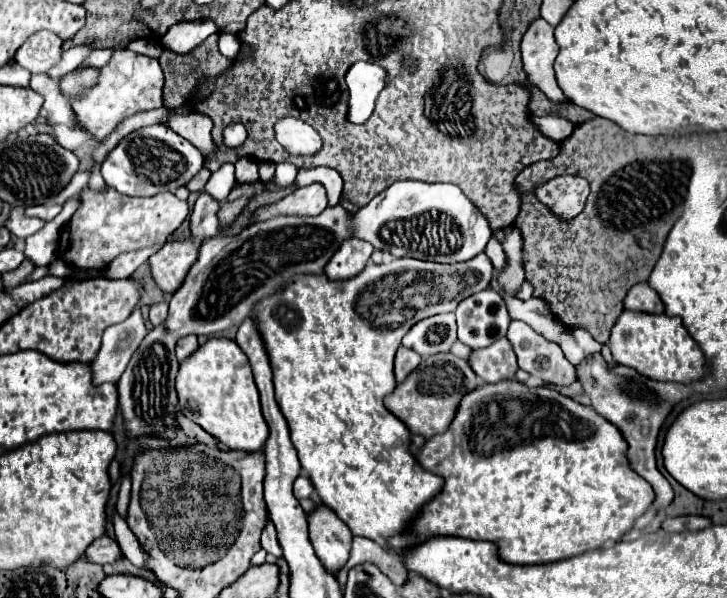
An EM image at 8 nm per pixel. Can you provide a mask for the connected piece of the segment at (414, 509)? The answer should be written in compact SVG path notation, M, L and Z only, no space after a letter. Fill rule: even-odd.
M481 253L481 257L475 257L475 259L465 261L465 263L455 263L455 265L441 265L441 263L431 263L431 261L419 261L419 259L403 257L403 259L391 261L389 265L369 263L359 275L355 275L353 279L345 279L345 281L331 281L331 279L327 279L325 273L321 273L321 275L313 275L313 273L309 273L309 275L301 275L301 273L293 275L283 285L281 291L273 293L267 299L257 301L253 305L253 309L251 309L251 319L257 323L257 331L259 331L261 339L263 339L265 351L269 355L269 363L271 363L271 371L273 371L273 385L275 385L275 399L279 403L279 409L281 409L283 417L287 419L287 425L289 425L289 431L291 431L291 441L293 441L293 445L297 449L301 467L309 473L309 479L313 481L313 487L319 493L321 501L327 507L331 507L339 515L339 519L343 519L343 523L351 529L351 533L357 535L357 537L367 537L367 539L371 539L375 543L379 543L383 549L387 549L387 539L391 539L393 535L401 533L407 527L407 523L415 517L415 513L419 513L419 509L431 497L435 497L441 491L441 487L443 487L443 479L439 475L433 475L433 473L425 471L413 459L413 455L407 451L409 449L409 431L383 405L383 397L389 395L395 389L395 385L397 385L395 379L393 379L393 357L395 357L395 351L401 345L403 335L415 323L419 323L421 319L427 319L431 315L437 315L437 313L453 311L463 299L471 297L473 293L479 293L479 291L487 289L487 281L491 279L491 275L493 275L493 265L491 265L491 261L487 259L485 253ZM449 277L459 277L459 283L453 285L453 283L445 281Z

